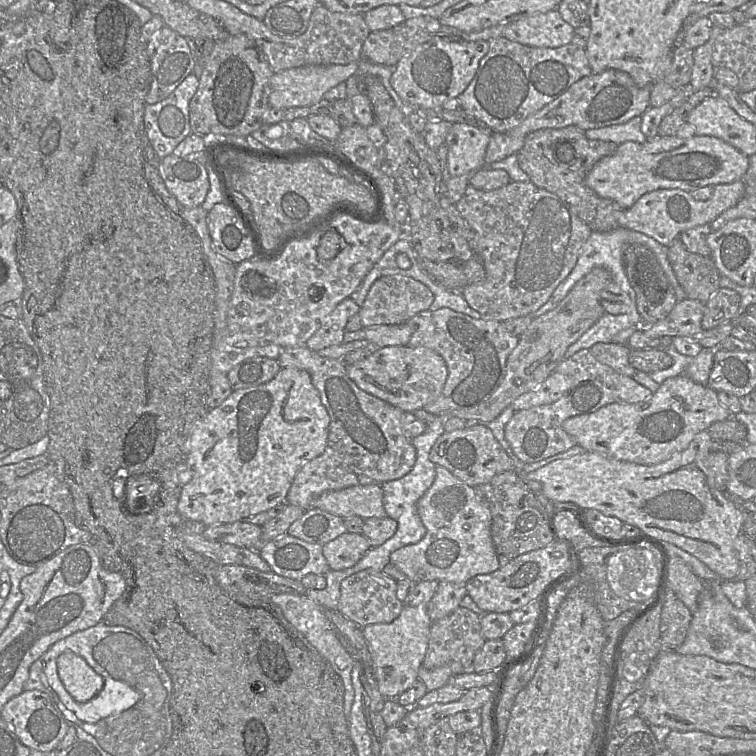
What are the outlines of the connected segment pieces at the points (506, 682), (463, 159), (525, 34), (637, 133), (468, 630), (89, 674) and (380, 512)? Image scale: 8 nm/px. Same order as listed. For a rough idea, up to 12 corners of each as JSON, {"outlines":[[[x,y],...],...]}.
{"outlines":[[[545,643],[505,674],[498,707],[503,744],[517,694],[533,678]],[[452,123],[445,140],[449,173],[484,167],[487,127]],[[554,9],[509,22],[503,36],[531,47],[571,43]],[[642,117],[588,129],[591,140],[644,143]],[[459,606],[433,621],[422,666],[471,667],[486,641]],[[59,655],[65,689],[79,703],[92,699],[103,678],[82,657]],[[380,484],[322,493],[314,507],[342,518],[384,518]]]}

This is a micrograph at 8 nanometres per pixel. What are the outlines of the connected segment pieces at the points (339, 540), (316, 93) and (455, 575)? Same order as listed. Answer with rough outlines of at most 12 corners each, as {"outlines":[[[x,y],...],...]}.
{"outlines":[[[346,532],[323,545],[330,570],[354,566],[371,548]],[[357,64],[274,73],[269,106],[314,105],[356,74]],[[440,465],[426,534],[392,552],[415,583],[498,570],[489,508]]]}

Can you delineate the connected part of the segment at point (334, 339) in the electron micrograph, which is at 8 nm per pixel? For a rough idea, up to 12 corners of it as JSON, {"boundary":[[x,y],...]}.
{"boundary":[[342,300],[307,340],[318,352],[343,343],[360,306]]}

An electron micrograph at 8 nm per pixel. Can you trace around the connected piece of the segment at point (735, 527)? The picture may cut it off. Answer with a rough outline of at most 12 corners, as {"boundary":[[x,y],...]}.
{"boundary":[[708,430],[655,465],[595,452],[524,475],[736,579],[743,511]]}

